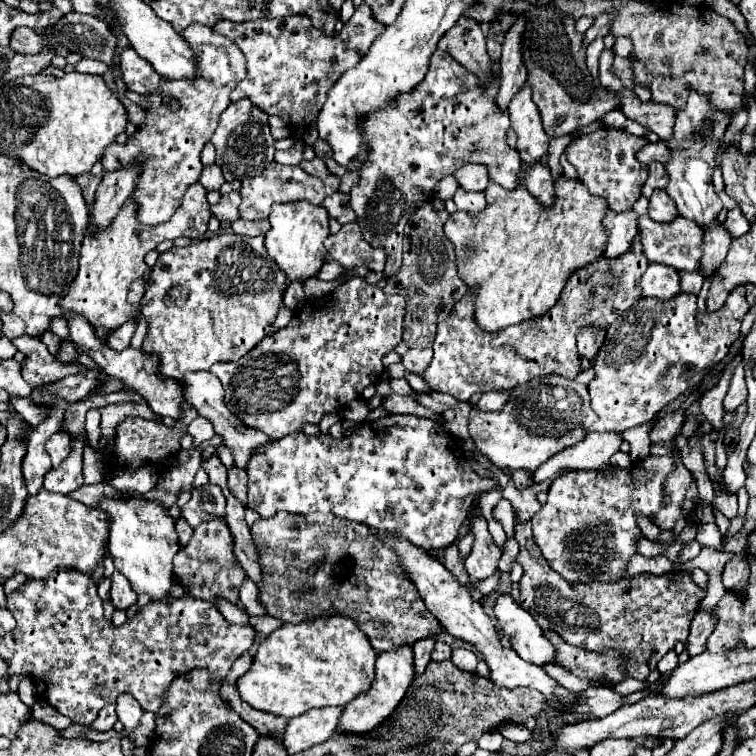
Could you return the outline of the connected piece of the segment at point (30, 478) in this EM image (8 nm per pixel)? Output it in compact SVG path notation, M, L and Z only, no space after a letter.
M60 400L54 408L50 408L50 418L46 418L38 428L30 432L30 438L26 444L26 456L22 460L22 474L24 474L28 494L36 494L42 488L44 476L50 470L50 456L46 454L44 444L54 432L60 430L60 422L66 406L68 402Z

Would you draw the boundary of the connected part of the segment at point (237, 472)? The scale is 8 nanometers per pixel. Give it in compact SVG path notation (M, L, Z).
M230 468L228 470L228 488L230 492L242 502L246 504L246 470L242 468Z

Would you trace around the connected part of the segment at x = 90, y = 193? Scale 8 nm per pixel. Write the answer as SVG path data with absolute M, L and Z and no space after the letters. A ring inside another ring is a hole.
M82 174L82 176L76 178L76 182L78 182L80 190L82 190L82 196L84 196L86 204L92 208L92 206L94 206L94 194L96 194L96 188L98 188L98 184L102 182L102 174L98 174L98 176Z

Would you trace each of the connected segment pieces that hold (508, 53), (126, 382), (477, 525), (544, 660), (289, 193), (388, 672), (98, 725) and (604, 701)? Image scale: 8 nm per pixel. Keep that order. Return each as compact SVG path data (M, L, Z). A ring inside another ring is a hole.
M518 18L516 24L504 36L500 58L500 90L494 98L500 110L508 108L514 94L520 92L522 84L526 82L526 66L522 64L522 48L520 48L524 24L526 20Z
M80 316L70 318L68 324L70 324L70 332L72 332L74 342L80 344L82 350L84 350L110 378L120 380L124 388L130 388L134 394L142 396L154 414L158 414L158 416L168 416L168 418L180 418L180 414L182 414L182 404L184 404L182 388L174 382L174 378L168 378L168 380L160 378L160 374L158 374L158 364L152 364L152 362L146 364L142 350L128 346L128 348L125 348L122 352L117 352L112 350L112 348L108 348L108 344L102 344L102 342L96 338L94 330L90 328L90 324L86 324L86 320L82 320Z
M482 516L470 518L470 530L474 532L474 546L470 556L464 560L468 576L470 576L470 588L474 588L476 582L492 576L498 570L498 560L502 556L502 550L494 544L488 524Z
M498 596L494 614L496 624L522 660L536 666L558 664L556 648L544 636L542 628L536 624L530 612L520 608L510 596Z
M273 161L266 168L266 172L262 172L260 176L242 180L242 188L240 188L240 198L242 198L242 202L240 202L240 218L242 220L266 220L274 202L308 200L308 202L320 206L322 200L328 194L338 192L339 187L334 186L334 180L330 178L328 176L325 179L319 179L306 173L299 165L282 165Z
M402 646L394 652L382 652L376 658L374 668L374 680L370 688L362 694L358 694L346 708L342 708L342 720L338 724L338 732L354 732L354 734L368 734L374 728L378 728L400 704L404 698L410 682L414 680L414 656L410 646Z
M108 704L106 708L102 708L102 710L98 712L98 718L92 722L92 728L94 728L96 732L108 732L108 730L114 726L114 722L118 720L114 708L116 708L114 704Z
M588 688L586 698L582 698L576 706L578 712L592 718L602 718L624 706L624 696L612 692L610 688Z

